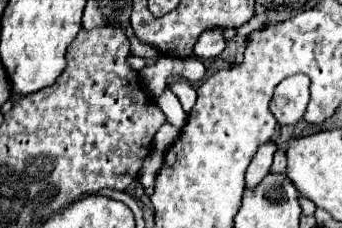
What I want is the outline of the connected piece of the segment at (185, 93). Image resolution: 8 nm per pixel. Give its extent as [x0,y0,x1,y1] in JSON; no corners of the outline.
[169,81,197,111]

